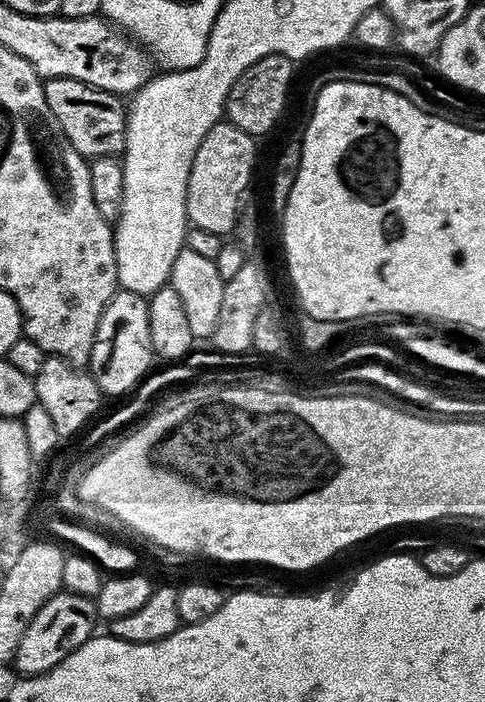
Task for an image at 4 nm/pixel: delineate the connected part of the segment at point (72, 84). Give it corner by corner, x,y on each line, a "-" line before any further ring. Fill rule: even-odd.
74,78
45,79
43,85
50,114
54,114
62,134
66,134
70,146
74,146
80,156
119,157
123,153
128,114
125,101
121,97
106,90
98,90
86,82
78,82

